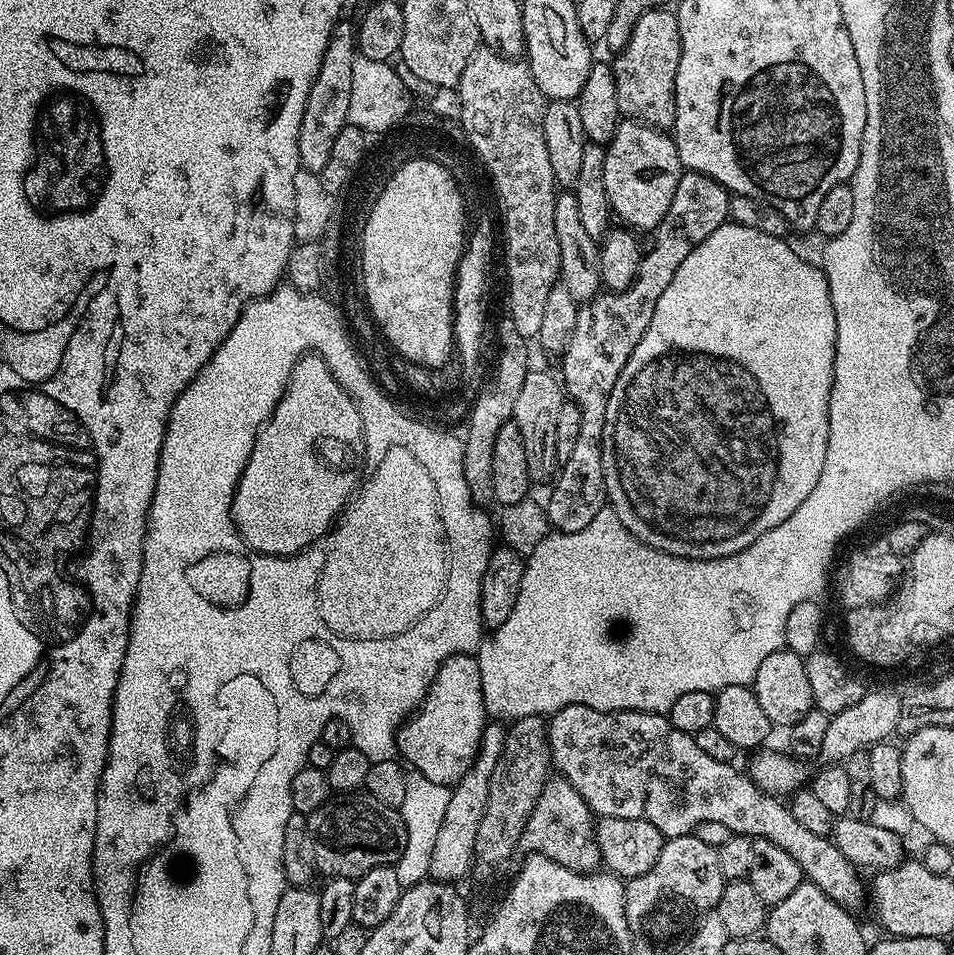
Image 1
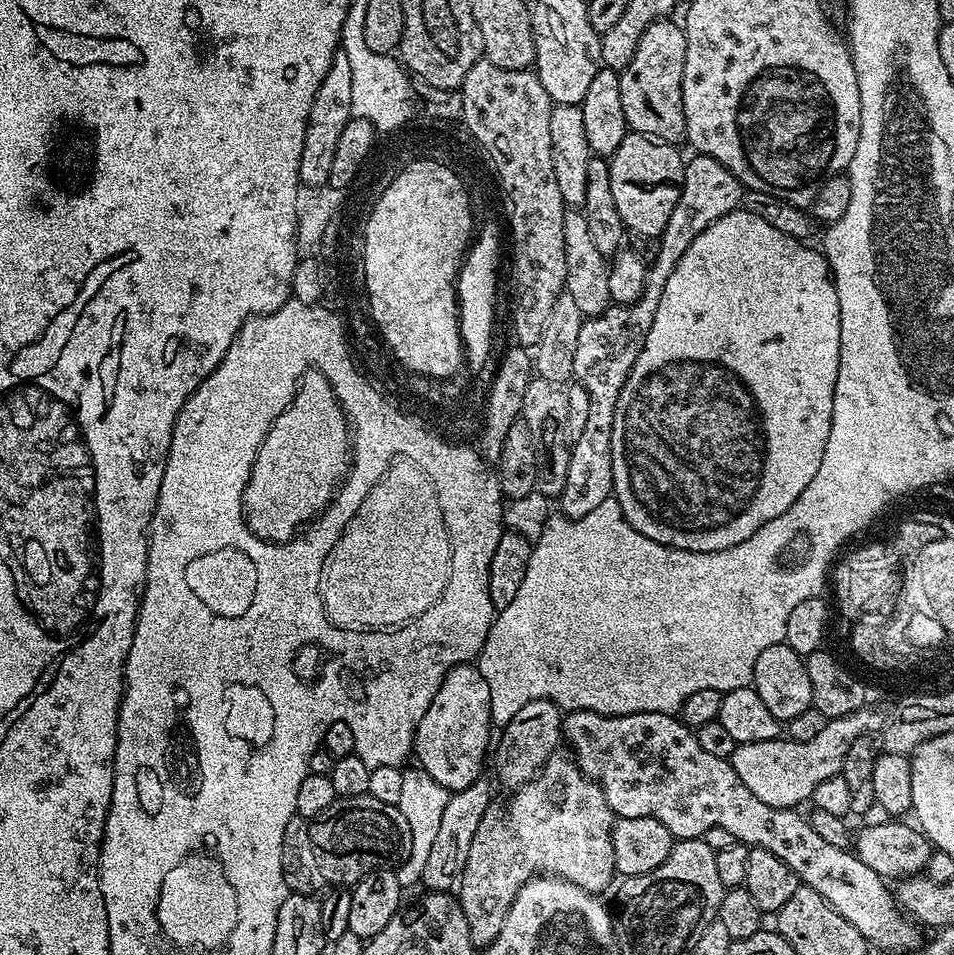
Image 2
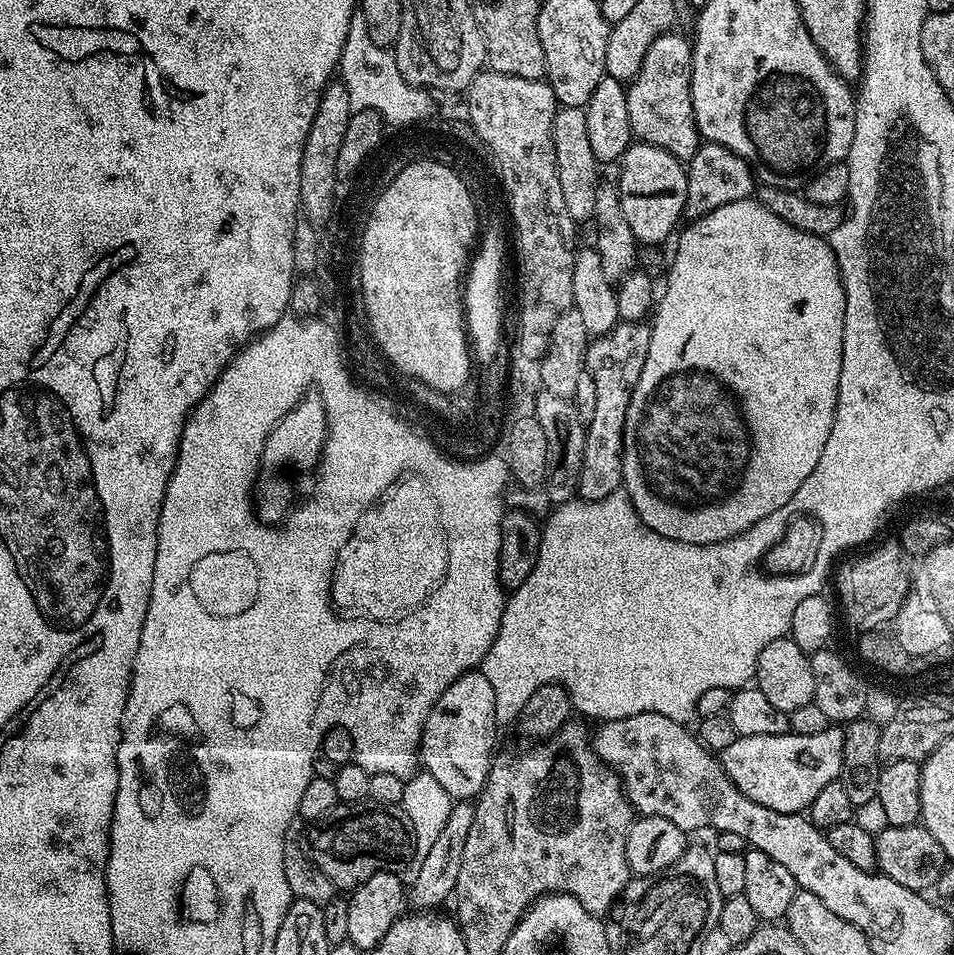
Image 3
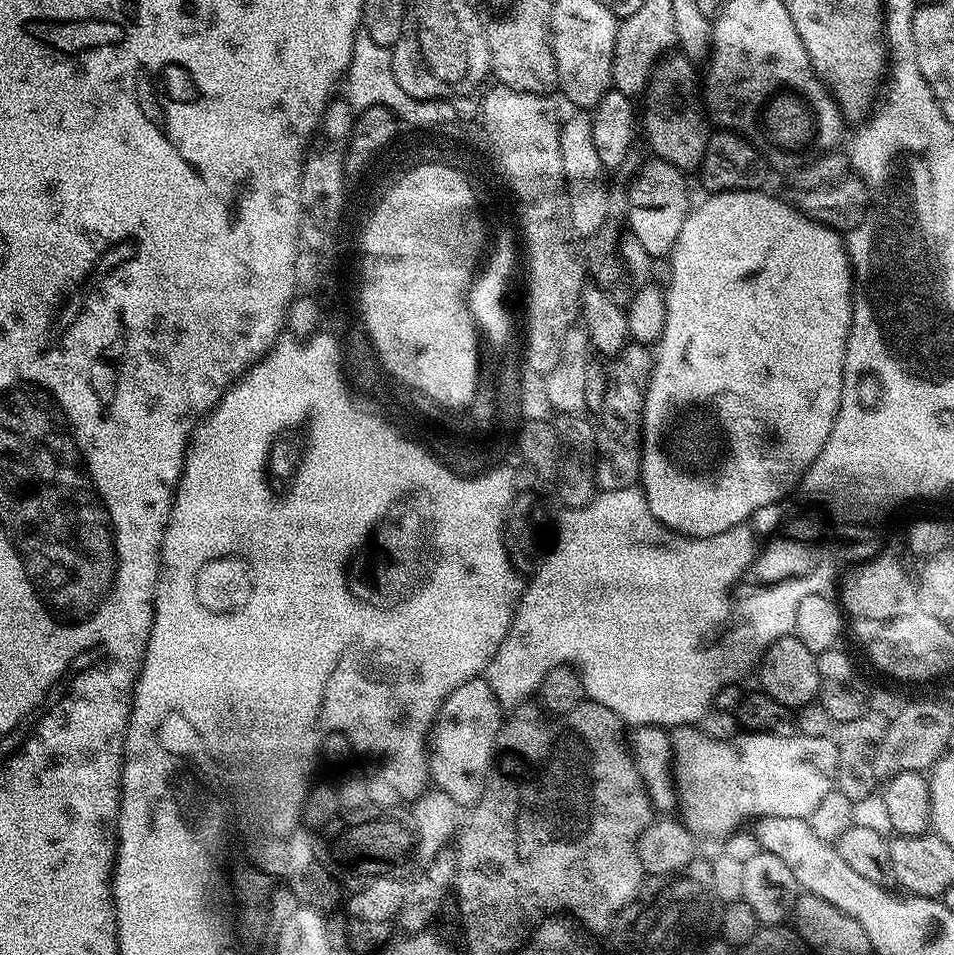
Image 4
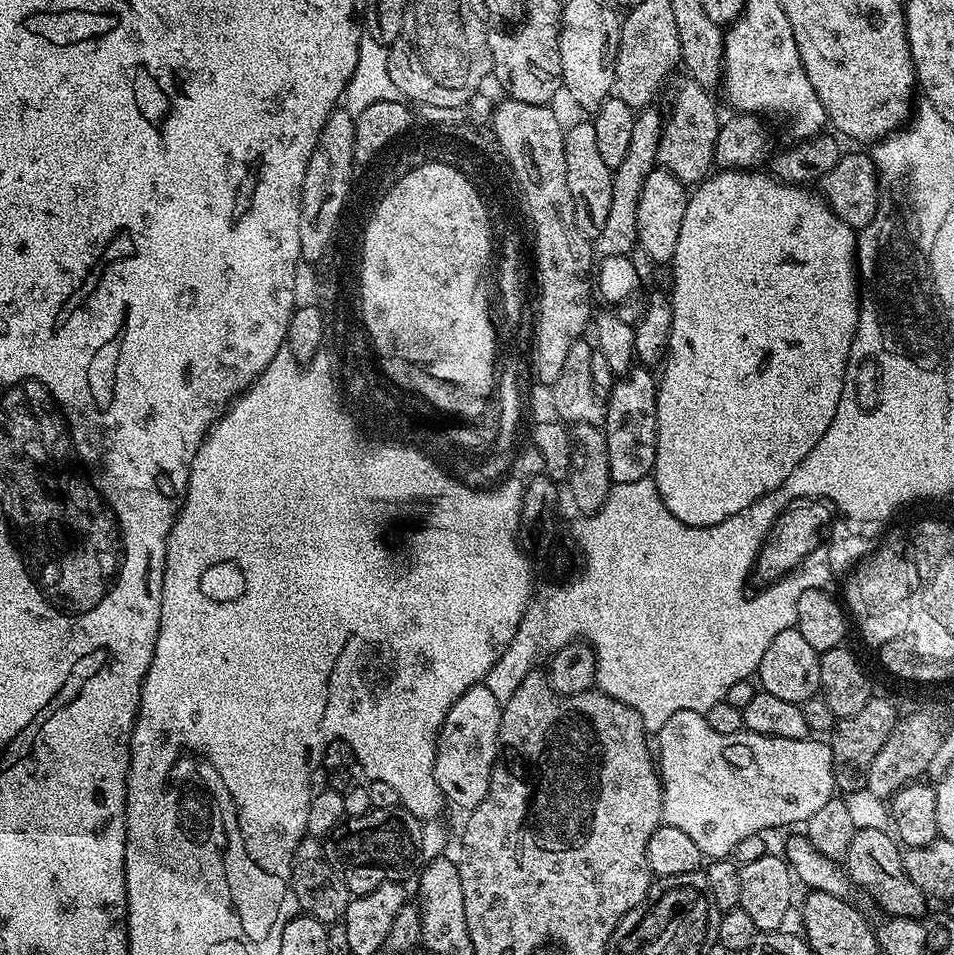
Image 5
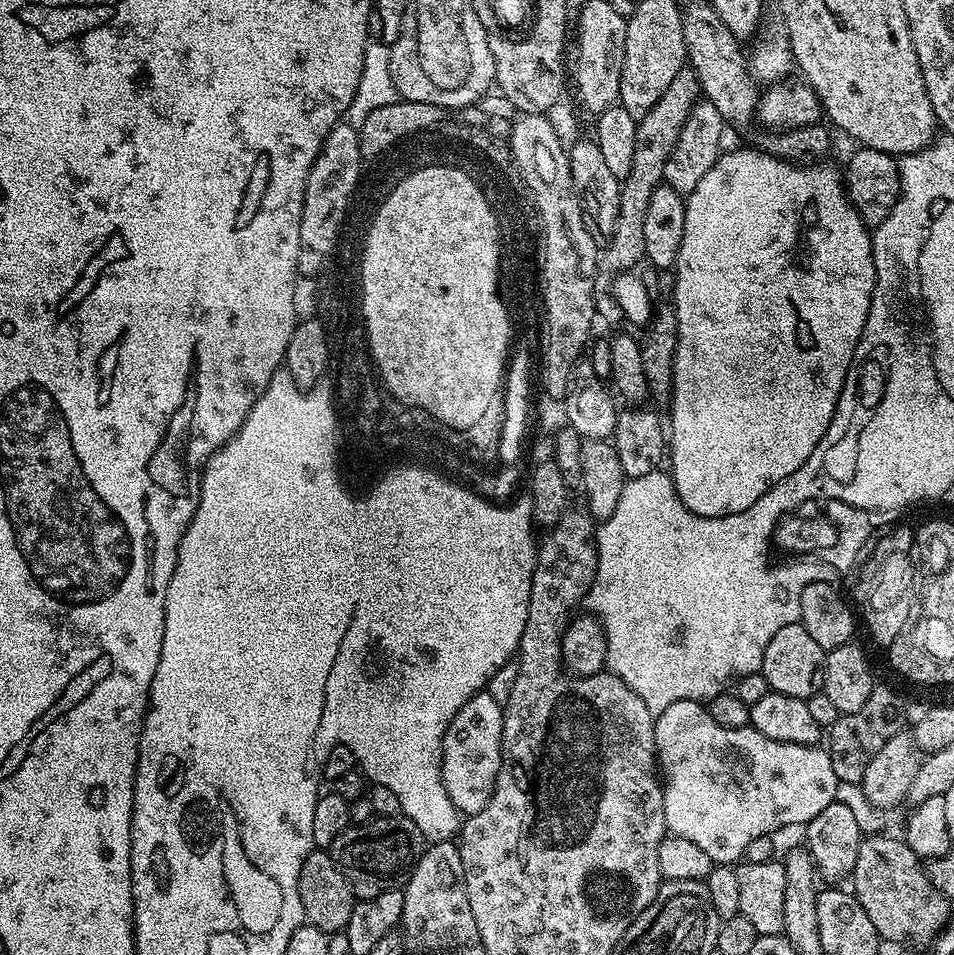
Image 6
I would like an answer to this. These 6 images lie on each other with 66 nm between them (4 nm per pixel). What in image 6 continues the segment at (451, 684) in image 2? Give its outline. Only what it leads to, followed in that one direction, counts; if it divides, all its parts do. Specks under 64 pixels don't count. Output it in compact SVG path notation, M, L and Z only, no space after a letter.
M482 690L448 724L442 738L442 782L450 802L454 802L457 812L465 817L478 814L490 802L500 769L500 739L504 710L487 690Z

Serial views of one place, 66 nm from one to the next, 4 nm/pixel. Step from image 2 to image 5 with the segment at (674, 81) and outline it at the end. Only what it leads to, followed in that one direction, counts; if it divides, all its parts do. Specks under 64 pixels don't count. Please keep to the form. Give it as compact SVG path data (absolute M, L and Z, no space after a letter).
M681 78L672 96L672 113L667 113L656 159L685 186L696 186L713 171L716 158L716 139L720 133L721 117L716 117L713 93L698 82Z

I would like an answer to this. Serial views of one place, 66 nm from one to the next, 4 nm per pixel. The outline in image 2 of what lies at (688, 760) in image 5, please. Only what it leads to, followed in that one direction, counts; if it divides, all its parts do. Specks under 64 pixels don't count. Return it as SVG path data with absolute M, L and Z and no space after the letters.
M863 707L854 714L834 718L822 726L822 731L810 738L810 742L781 738L738 744L732 755L732 765L754 798L762 798L766 806L795 809L803 800L804 803L811 801L814 790L821 782L826 782L826 778L840 775L842 762L846 762L846 750L850 750L853 742L872 734L868 732L879 733L885 727L886 716L880 711L879 707Z

